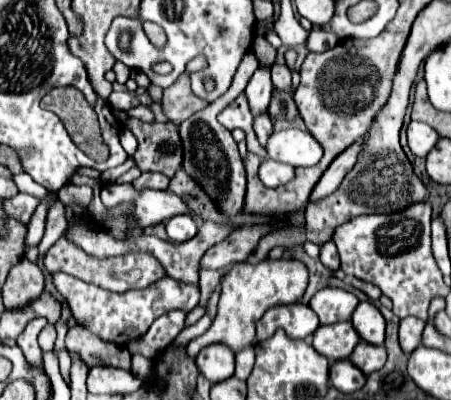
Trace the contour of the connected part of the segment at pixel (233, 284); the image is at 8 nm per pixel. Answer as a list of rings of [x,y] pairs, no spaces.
[[[263,260],[259,264],[233,264],[221,280],[221,298],[217,306],[217,316],[209,330],[187,344],[187,356],[197,358],[203,346],[213,342],[225,342],[233,352],[243,350],[249,344],[255,344],[255,322],[277,304],[295,304],[301,300],[307,288],[307,268],[299,260]]]

